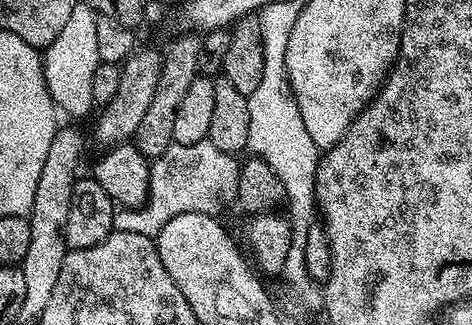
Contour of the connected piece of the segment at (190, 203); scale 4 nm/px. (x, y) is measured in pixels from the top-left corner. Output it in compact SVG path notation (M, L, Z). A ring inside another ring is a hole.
M208 139L193 145L174 142L150 163L148 201L137 210L118 211L113 217L113 229L139 232L153 238L164 224L186 212L216 215L225 200L236 197L239 170L240 161L234 155L220 151Z

